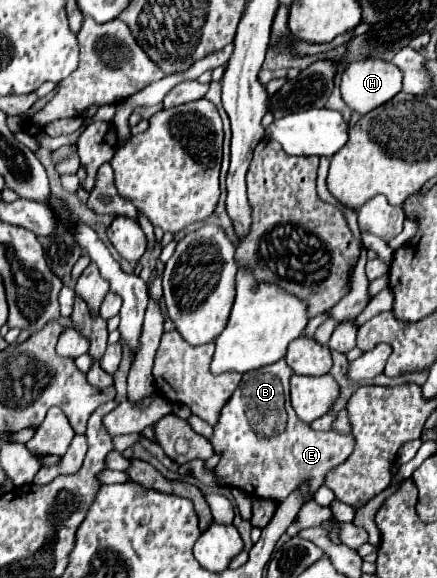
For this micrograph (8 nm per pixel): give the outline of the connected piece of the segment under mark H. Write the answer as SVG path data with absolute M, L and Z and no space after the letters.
M356 60L342 72L340 92L348 108L366 114L402 90L402 70L384 60Z

